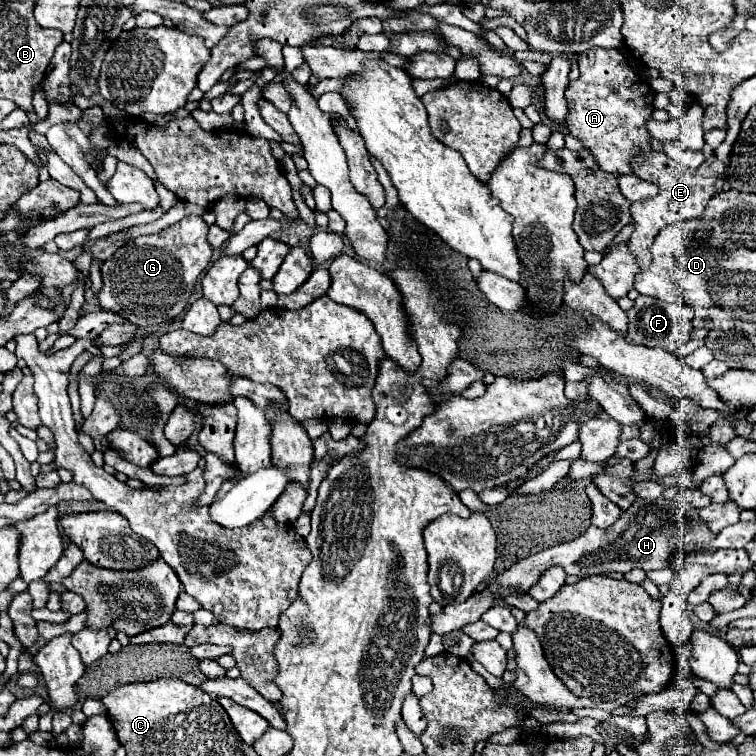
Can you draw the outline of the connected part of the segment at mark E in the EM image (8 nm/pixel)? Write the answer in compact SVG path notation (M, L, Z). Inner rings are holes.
M647 152L641 154L639 158L631 160L633 166L633 174L637 174L643 180L655 182L659 186L659 194L655 198L643 200L643 202L635 202L631 206L631 216L635 220L635 232L631 234L629 240L629 248L631 252L637 256L637 262L641 268L647 268L651 264L651 254L649 254L649 246L653 244L653 238L657 236L657 232L663 226L693 218L693 216L701 216L709 198L715 196L717 192L721 192L723 182L725 182L725 164L717 158L707 158L697 170L691 168L681 168L675 164L673 158L669 158L663 152Z

